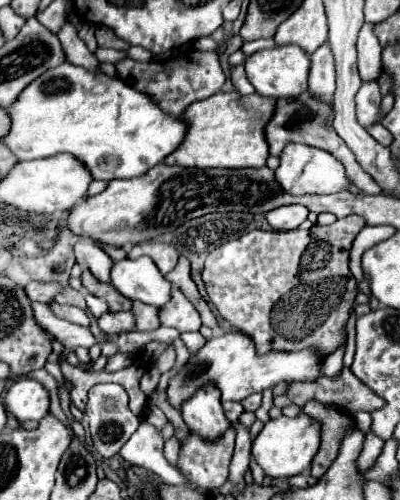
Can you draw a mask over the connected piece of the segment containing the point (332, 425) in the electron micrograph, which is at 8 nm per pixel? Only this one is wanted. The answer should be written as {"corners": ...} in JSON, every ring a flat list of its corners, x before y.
{"corners":[[311,400,303,406,303,412,309,418,315,418,315,422,319,422,321,426,321,444,319,444,319,452,315,454,313,462,311,462,311,474,315,478,321,478,325,474,325,470,329,468,329,464,335,460,335,454,339,450,339,438,343,428,353,426,353,418,337,412,337,410,329,410,323,404]]}

